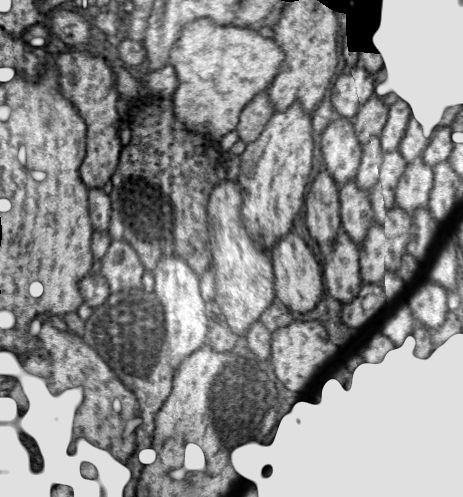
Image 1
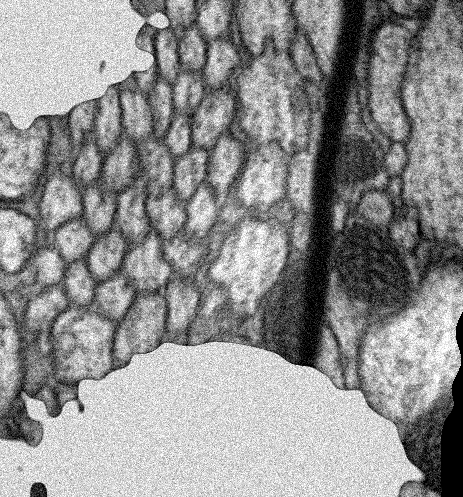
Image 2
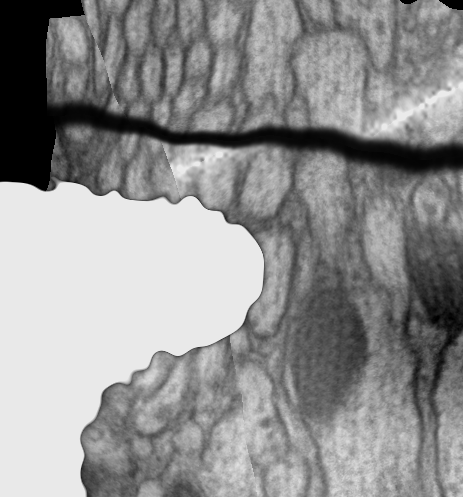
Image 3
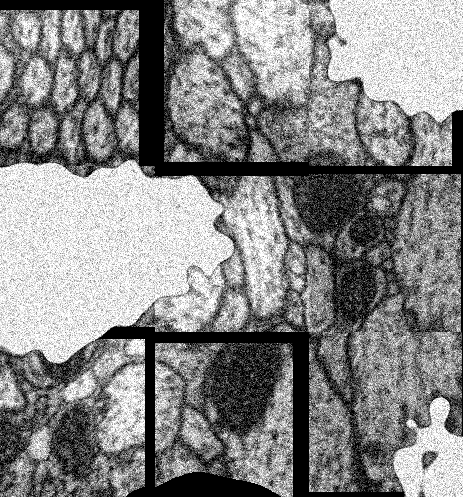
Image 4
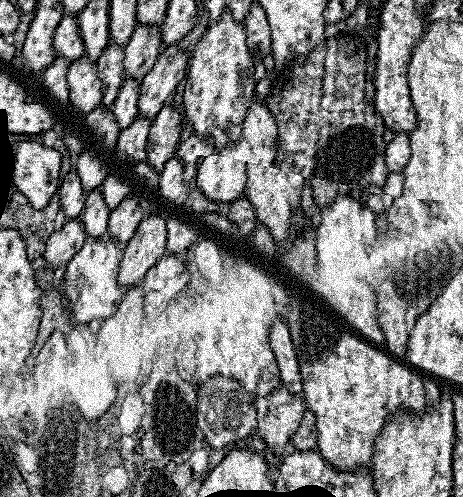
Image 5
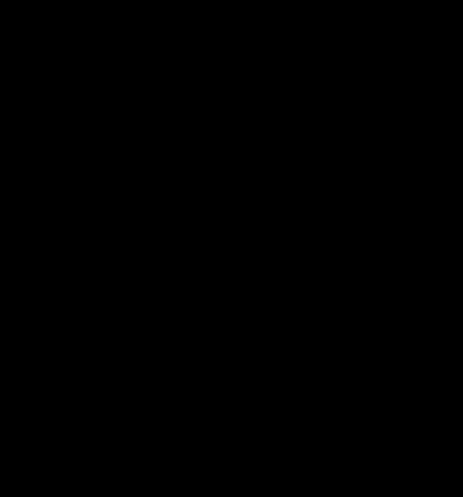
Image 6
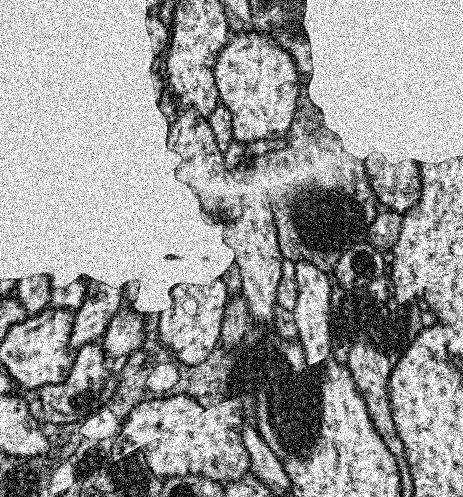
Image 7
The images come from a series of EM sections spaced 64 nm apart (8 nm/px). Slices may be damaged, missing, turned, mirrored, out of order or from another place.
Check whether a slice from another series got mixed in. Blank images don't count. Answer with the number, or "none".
none

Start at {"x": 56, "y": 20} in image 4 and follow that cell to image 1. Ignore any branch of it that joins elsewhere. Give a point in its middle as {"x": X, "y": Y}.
{"x": 441, "y": 203}

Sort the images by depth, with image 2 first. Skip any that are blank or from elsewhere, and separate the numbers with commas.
2, 5, 1, 3, 7, 4

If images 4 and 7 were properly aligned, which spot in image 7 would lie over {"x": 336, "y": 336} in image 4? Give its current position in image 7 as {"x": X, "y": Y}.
{"x": 368, "y": 382}

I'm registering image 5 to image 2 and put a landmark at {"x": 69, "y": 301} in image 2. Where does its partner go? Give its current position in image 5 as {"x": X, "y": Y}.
{"x": 84, "y": 241}

